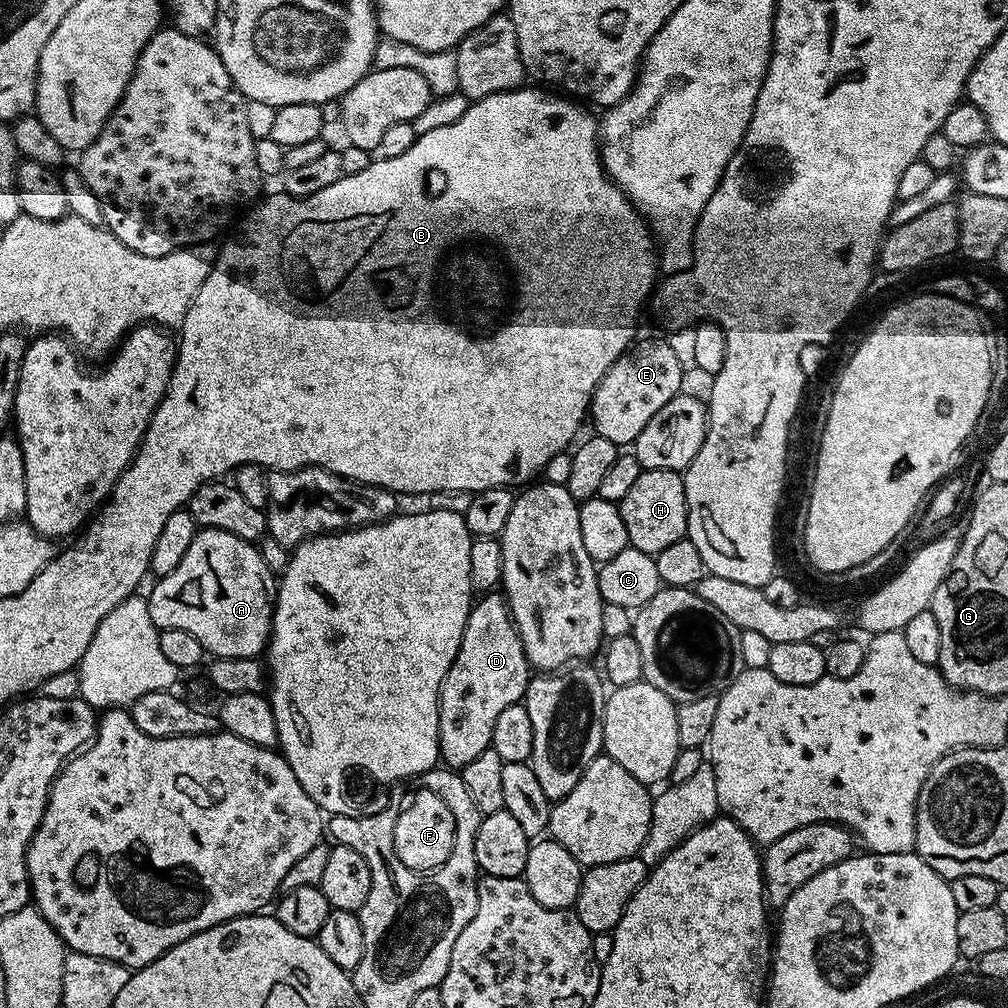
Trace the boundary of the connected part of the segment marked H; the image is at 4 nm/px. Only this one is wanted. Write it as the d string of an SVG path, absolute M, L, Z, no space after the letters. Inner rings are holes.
M653 468L640 471L634 487L618 502L629 545L655 557L666 550L666 546L685 539L688 534L688 491L680 472Z

